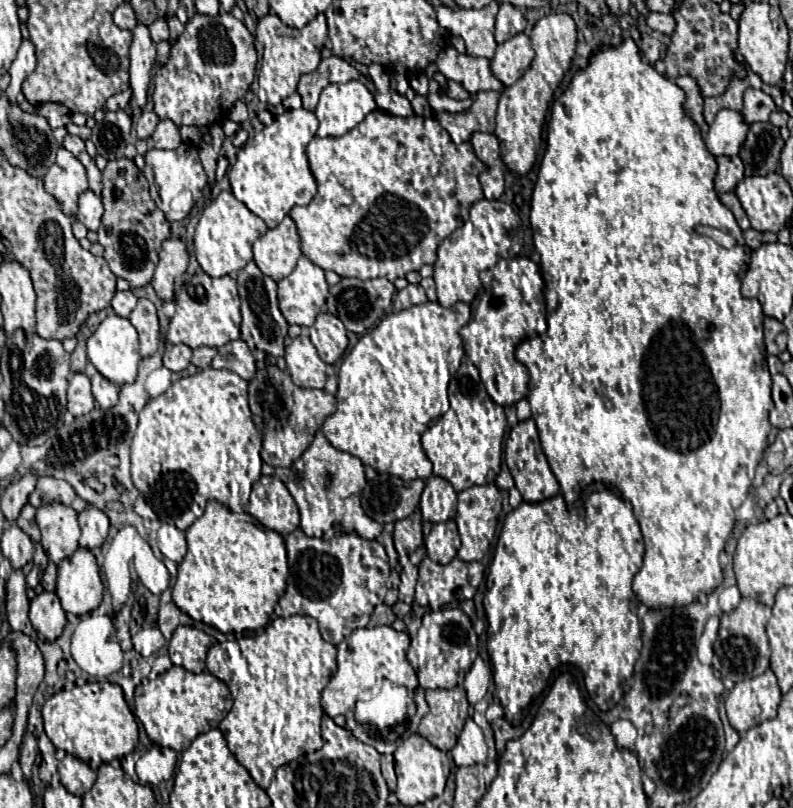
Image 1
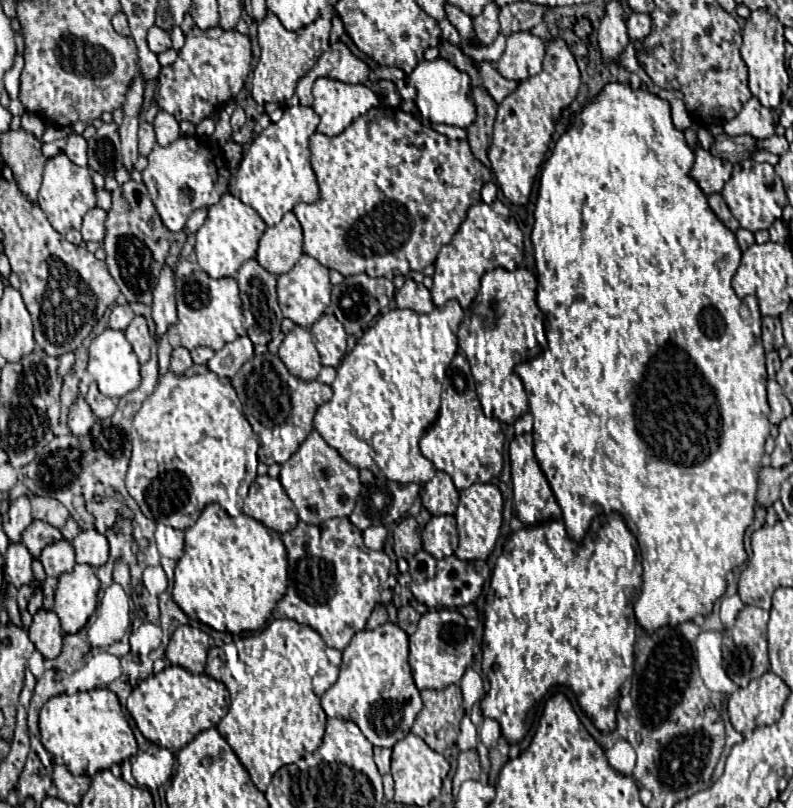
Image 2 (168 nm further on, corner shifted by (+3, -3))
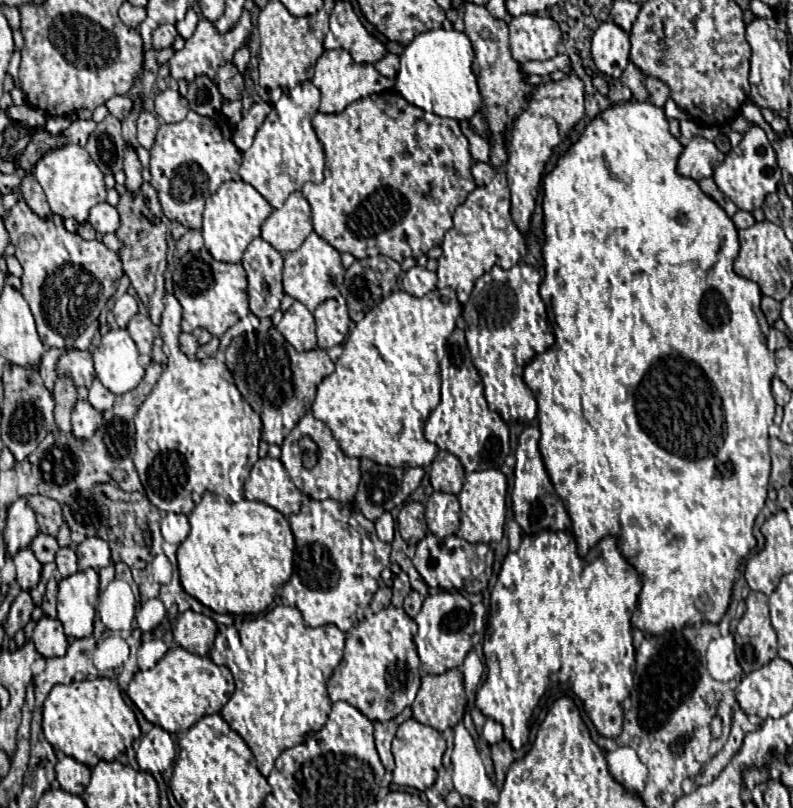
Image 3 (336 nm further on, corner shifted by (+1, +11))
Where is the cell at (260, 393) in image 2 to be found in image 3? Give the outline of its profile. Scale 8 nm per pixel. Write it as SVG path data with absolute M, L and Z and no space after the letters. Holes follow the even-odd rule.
M269 328L263 336L241 334L225 348L225 364L235 378L235 386L255 412L261 414L261 438L269 444L281 444L291 428L303 418L315 400L315 390L325 376L335 370L327 350L313 348L297 352L287 344L281 332Z

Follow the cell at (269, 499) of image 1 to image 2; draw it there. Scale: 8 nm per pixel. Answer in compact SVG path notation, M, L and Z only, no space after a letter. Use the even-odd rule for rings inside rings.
M257 476L249 486L243 514L259 520L263 526L283 534L297 526L297 510L285 490L281 490L281 482L269 476Z

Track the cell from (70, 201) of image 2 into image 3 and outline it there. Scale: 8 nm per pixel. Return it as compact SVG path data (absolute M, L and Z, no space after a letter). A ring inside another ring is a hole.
M67 144L41 156L41 160L33 168L33 176L41 184L53 214L59 214L61 218L75 218L79 224L87 222L89 210L95 204L105 202L107 196L103 172L99 172L97 164L91 160L91 156L87 156L87 150L75 144Z

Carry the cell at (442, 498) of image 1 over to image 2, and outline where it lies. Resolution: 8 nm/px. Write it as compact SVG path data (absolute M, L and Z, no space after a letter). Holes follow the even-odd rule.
M437 472L423 486L421 502L433 516L455 514L455 508L457 508L457 502L459 502L459 492L445 472Z

